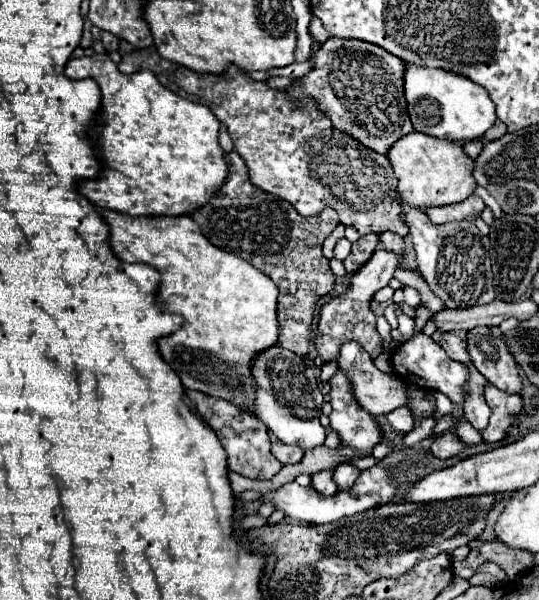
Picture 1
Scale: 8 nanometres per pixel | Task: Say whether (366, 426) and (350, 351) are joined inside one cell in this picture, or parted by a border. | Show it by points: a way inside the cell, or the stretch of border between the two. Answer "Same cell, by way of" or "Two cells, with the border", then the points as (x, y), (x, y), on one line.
Two cells, with the border (339, 369), (351, 380), (353, 394), (361, 408), (374, 415)

